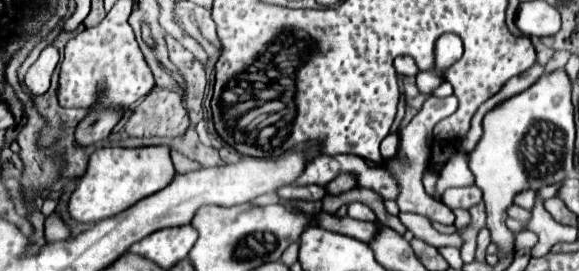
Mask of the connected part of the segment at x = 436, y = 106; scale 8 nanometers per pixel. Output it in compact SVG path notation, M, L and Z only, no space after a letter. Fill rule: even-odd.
M451 95L451 97L445 97L445 99L439 99L439 97L427 97L423 107L419 109L419 113L411 119L411 123L401 131L401 153L399 153L399 159L397 161L389 161L387 163L387 169L395 173L395 177L399 179L399 185L401 185L401 195L397 199L397 205L401 211L409 211L409 213L419 213L423 217L427 217L429 221L439 221L443 225L453 225L455 221L455 215L451 213L451 209L443 203L437 203L435 199L431 199L423 185L421 185L421 175L425 171L425 165L431 161L431 145L433 145L433 127L437 121L449 117L451 113L455 113L457 109L457 97Z

